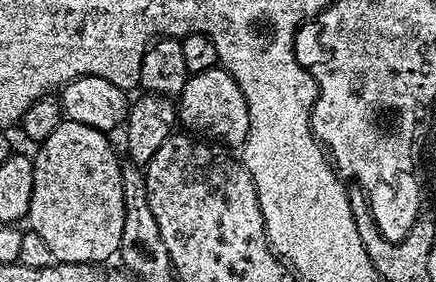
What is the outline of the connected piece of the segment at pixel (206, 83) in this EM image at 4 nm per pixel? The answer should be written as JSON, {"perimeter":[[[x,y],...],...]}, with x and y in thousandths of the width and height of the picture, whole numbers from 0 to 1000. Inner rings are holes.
{"perimeter":[[[500,230],[454,266],[436,266],[429,301],[404,355],[406,415],[427,468],[468,486],[498,514],[528,507],[550,525],[571,479],[571,390],[562,326],[548,316],[541,280],[525,270],[518,241]]]}

